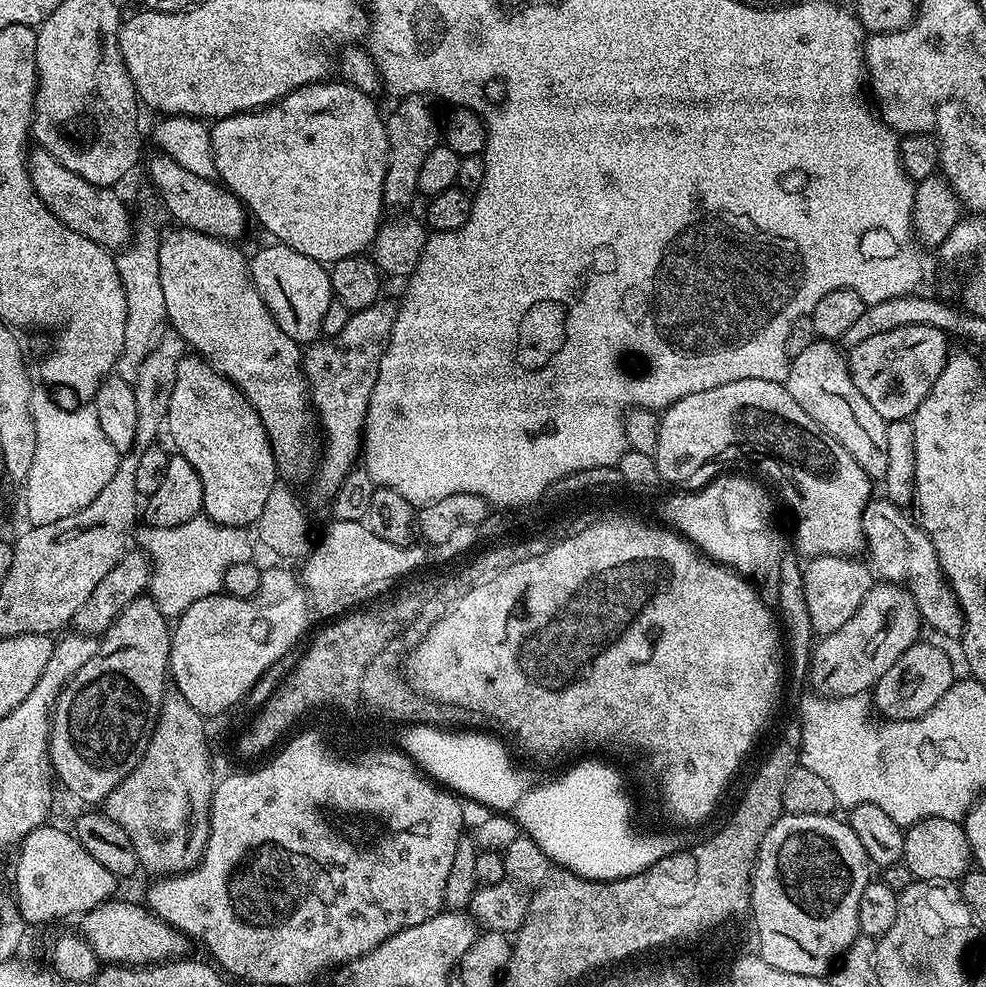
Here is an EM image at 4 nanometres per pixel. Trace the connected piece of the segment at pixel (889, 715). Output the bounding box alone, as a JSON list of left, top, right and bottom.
[870,642,957,720]

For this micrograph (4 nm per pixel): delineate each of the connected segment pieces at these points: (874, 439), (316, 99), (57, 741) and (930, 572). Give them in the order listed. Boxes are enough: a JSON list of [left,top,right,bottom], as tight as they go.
[[786,338,889,482],[211,78,388,266],[48,594,172,806],[864,498,964,638]]

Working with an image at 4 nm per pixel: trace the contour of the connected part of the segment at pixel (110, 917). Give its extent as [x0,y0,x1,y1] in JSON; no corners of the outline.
[79,898,190,966]

